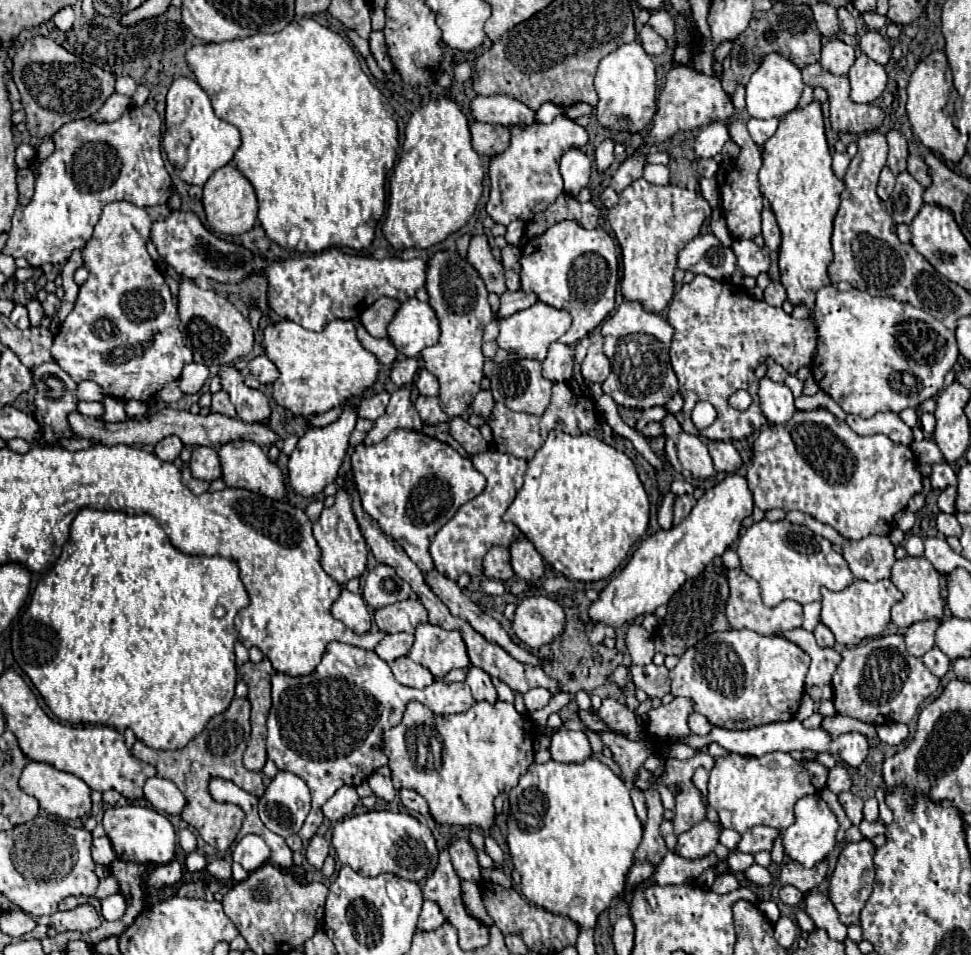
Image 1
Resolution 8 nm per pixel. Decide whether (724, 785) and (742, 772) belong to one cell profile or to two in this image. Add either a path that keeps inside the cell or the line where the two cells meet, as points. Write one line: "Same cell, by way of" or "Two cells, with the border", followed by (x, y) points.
Same cell, by way of (735, 781)

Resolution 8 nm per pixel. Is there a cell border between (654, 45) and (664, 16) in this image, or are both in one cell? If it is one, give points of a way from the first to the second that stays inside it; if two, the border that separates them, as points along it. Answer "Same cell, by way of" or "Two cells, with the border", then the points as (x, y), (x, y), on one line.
Two cells, with the border (648, 24), (661, 37), (663, 37), (663, 39), (666, 39), (666, 42), (670, 43)

